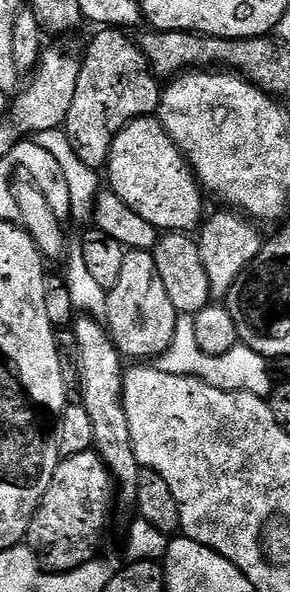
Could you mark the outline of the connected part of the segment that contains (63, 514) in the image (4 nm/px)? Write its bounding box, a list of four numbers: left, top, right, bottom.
[25,448,116,573]

